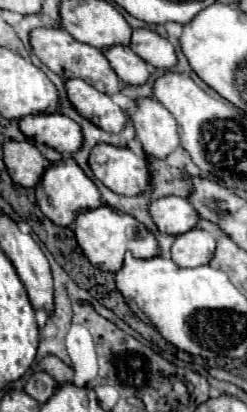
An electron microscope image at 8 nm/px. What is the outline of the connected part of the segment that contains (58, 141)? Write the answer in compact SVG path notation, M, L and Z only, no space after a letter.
M35 114L21 118L21 132L61 154L73 154L83 146L83 130L63 114Z

